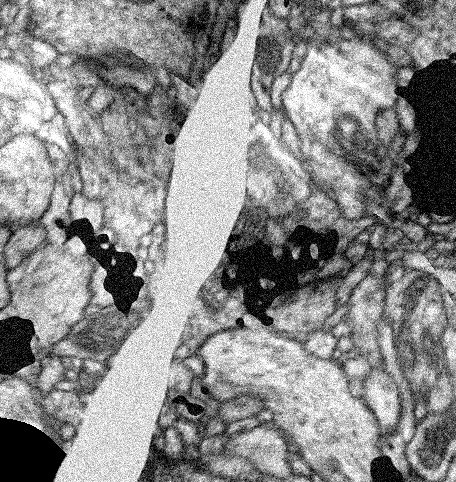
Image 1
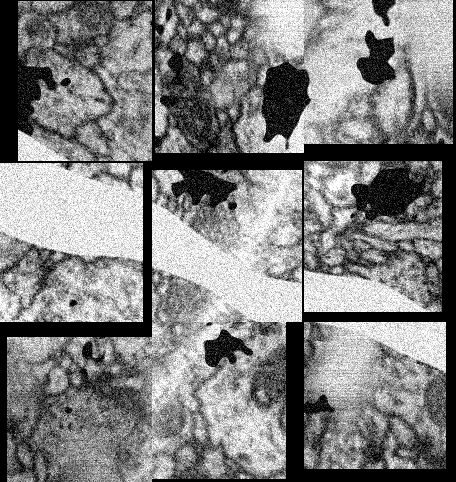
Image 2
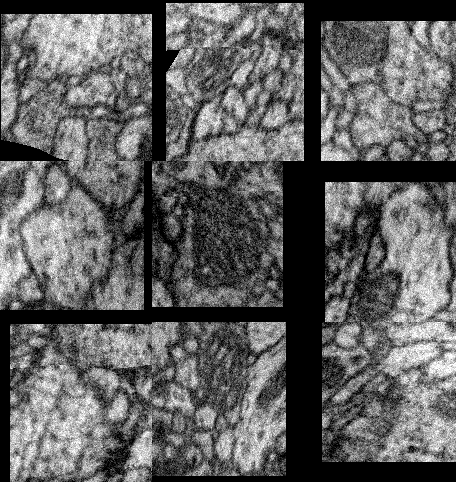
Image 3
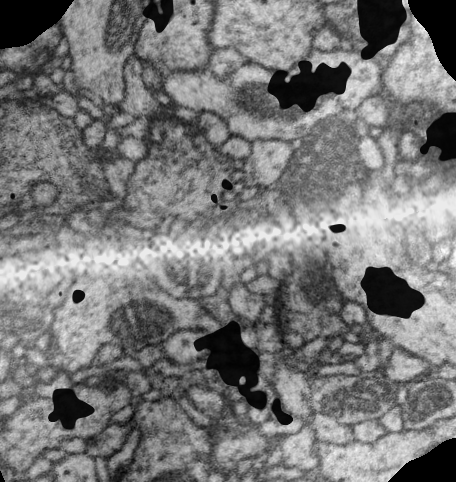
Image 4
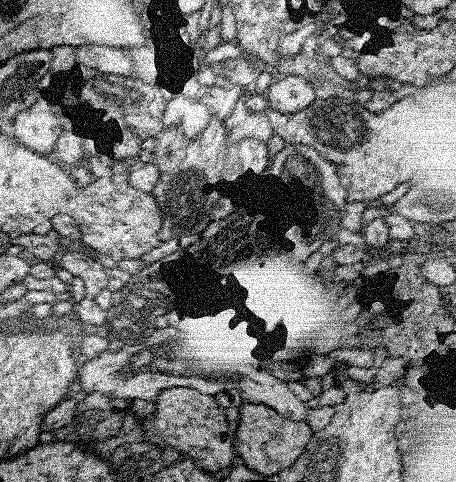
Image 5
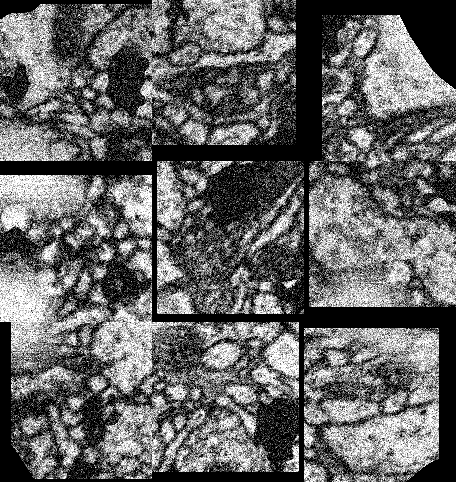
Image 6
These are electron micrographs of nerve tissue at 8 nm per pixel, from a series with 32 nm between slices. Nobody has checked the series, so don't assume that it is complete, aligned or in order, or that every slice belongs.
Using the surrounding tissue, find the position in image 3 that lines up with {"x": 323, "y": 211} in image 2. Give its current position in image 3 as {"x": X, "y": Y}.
{"x": 258, "y": 31}

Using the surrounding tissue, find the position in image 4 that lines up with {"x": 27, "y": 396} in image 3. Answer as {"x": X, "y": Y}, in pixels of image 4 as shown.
{"x": 164, "y": 221}

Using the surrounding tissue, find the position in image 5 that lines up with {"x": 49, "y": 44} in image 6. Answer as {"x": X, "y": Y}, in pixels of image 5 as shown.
{"x": 342, "y": 460}

